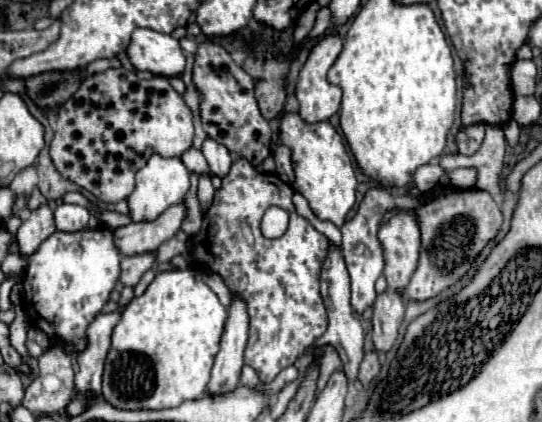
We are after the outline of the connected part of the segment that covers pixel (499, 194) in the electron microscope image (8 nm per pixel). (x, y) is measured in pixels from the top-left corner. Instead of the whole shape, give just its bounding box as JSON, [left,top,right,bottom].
[439,124,505,204]

